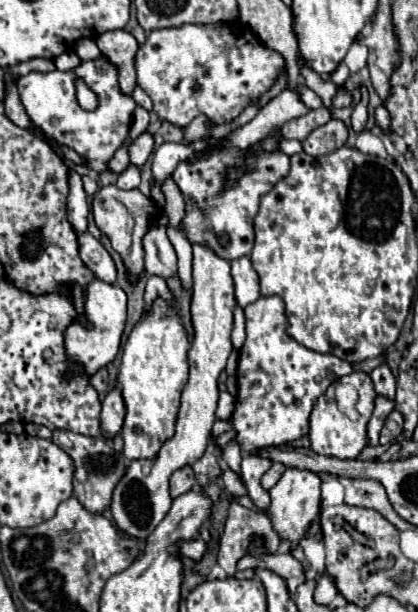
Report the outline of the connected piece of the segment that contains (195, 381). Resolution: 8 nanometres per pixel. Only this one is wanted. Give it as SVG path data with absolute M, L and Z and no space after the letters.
M193 242L193 298L191 298L193 338L191 338L191 346L189 346L189 380L183 388L181 408L179 408L179 416L177 416L177 424L175 424L175 436L161 446L155 460L133 460L129 464L129 468L125 470L125 476L117 482L117 486L113 490L113 500L111 500L113 520L115 520L117 528L127 532L129 536L147 538L147 534L151 534L151 530L155 530L155 526L163 520L163 514L167 514L167 510L171 510L171 502L173 502L173 498L169 496L171 474L175 470L181 470L183 466L195 464L203 456L203 452L209 444L211 426L215 422L217 396L219 396L217 376L223 372L223 368L227 364L227 358L233 350L229 336L231 336L231 330L233 330L233 310L235 310L235 306L237 306L237 302L235 302L235 288L233 288L233 282L231 282L231 264L227 260L219 258L209 246Z

